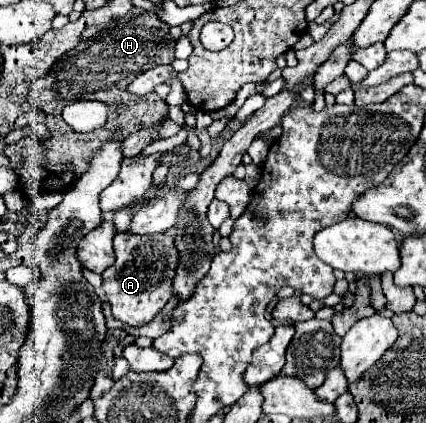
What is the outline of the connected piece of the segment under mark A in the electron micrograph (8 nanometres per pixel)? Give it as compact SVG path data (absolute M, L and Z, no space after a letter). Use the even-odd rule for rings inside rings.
M121 231L115 235L113 247L117 259L111 269L103 271L103 293L111 303L115 319L129 327L143 327L155 319L173 293L173 277L179 263L175 237L169 233L135 235Z

